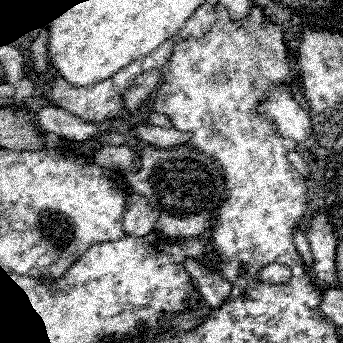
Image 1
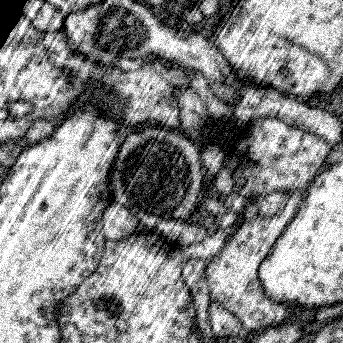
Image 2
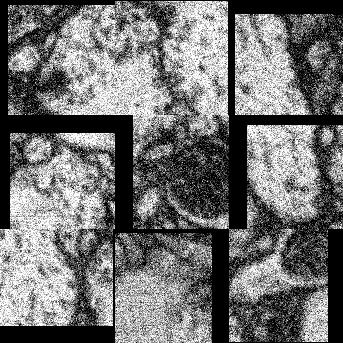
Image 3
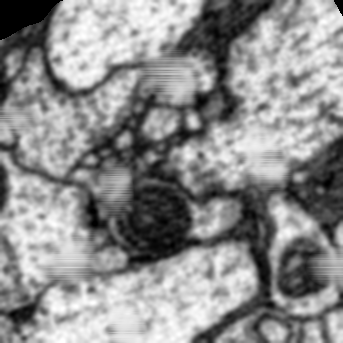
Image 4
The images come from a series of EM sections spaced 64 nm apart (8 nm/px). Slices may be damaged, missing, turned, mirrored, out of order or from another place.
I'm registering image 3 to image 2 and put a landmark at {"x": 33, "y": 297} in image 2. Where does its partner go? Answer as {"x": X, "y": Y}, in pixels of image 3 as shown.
{"x": 185, "y": 8}

